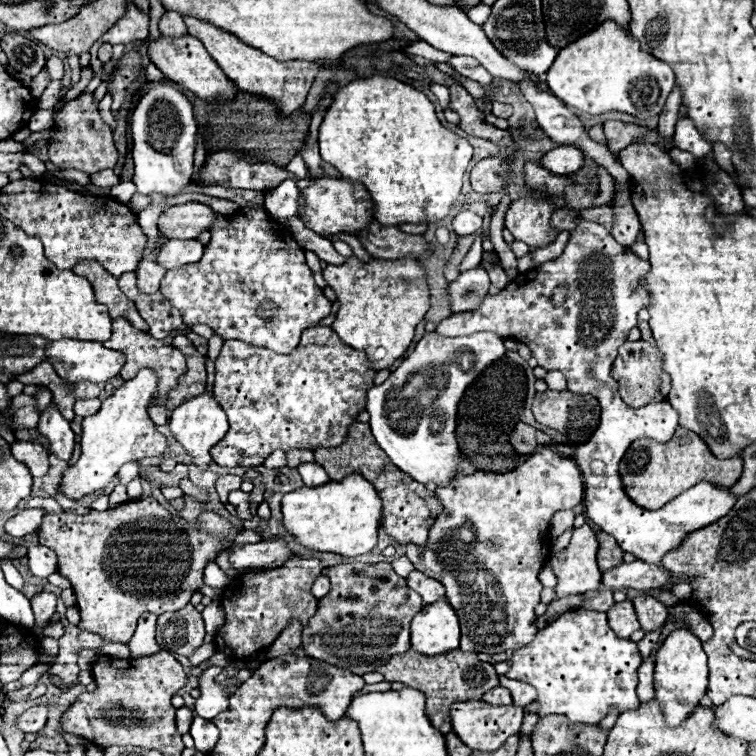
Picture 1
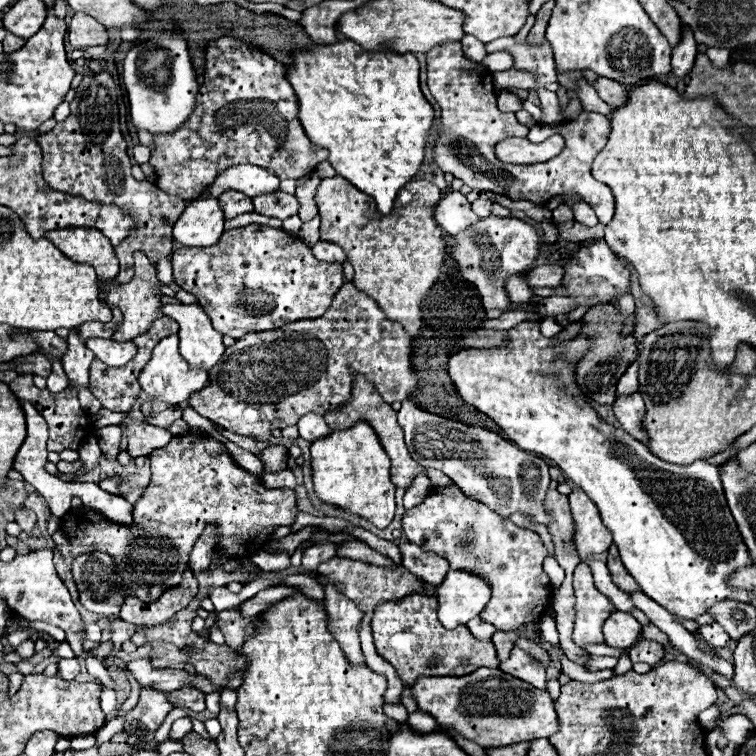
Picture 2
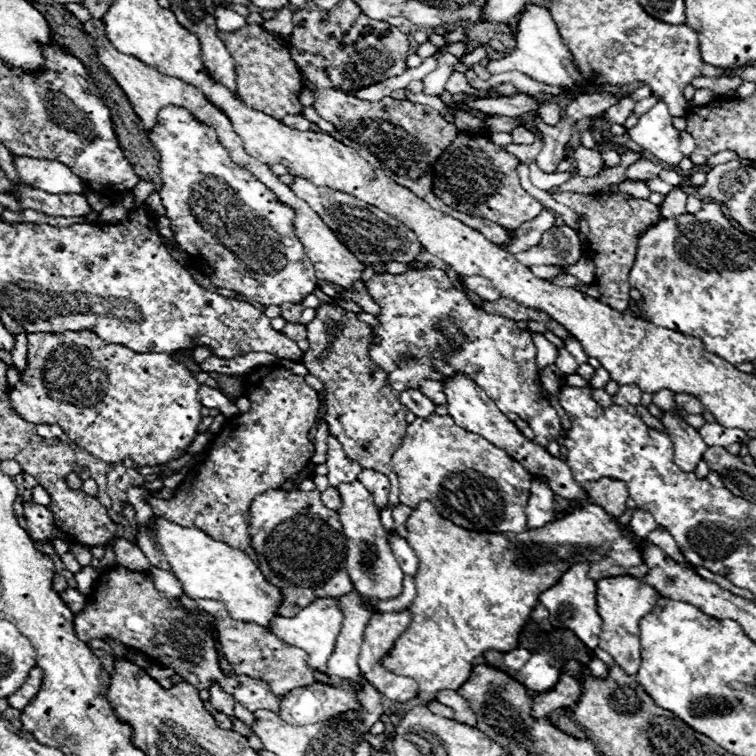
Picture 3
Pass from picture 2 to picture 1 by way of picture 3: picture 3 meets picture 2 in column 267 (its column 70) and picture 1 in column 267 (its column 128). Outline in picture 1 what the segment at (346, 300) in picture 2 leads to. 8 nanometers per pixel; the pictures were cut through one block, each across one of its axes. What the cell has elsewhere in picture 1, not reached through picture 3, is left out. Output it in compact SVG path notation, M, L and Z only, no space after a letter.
M314 326L302 332L300 344L292 354L276 354L238 340L224 340L216 360L214 398L222 404L230 428L226 436L210 450L212 460L224 468L262 466L274 450L314 450L338 446L346 438L348 426L366 406L366 392L374 386L374 370L370 370L366 354L346 346L328 326Z

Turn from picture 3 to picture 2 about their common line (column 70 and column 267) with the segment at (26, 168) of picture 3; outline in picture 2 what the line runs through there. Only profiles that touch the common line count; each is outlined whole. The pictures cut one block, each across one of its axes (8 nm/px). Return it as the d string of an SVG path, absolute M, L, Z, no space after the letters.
M240 164L224 170L216 180L198 196L198 198L218 198L226 190L238 190L244 192L246 196L254 198L260 194L270 194L278 190L280 180L266 172L264 168L258 168L254 164Z

